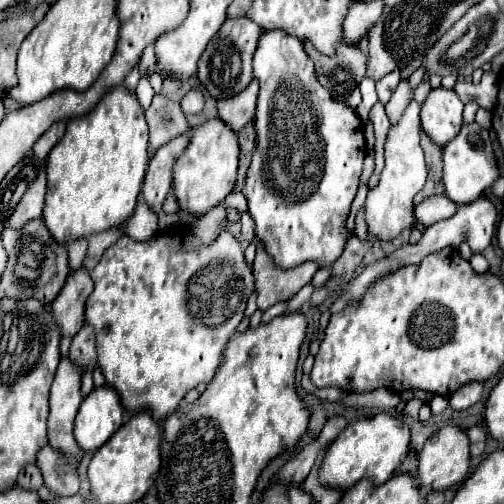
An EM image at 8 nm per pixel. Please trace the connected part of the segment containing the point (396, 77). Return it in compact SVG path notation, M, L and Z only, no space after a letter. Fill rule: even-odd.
M394 70L394 72L386 74L382 80L378 80L378 82L376 82L378 100L380 100L382 104L386 104L386 102L390 100L390 96L392 96L392 92L396 90L398 82L400 82L400 70Z

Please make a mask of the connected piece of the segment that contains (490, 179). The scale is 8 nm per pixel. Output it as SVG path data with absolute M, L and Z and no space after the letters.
M476 122L462 124L458 136L442 148L442 162L444 162L442 182L446 188L446 196L456 204L474 202L498 178L498 168L496 168L496 158L492 152L490 134L486 128L482 128Z

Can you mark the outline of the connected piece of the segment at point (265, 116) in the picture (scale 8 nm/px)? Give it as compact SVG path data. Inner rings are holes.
M280 28L262 32L252 64L254 78L260 82L254 120L258 146L242 192L248 200L248 212L256 222L256 236L282 268L298 266L308 260L314 260L320 266L332 266L346 244L344 222L358 192L358 180L366 156L362 122L352 108L334 100L330 92L320 86L314 74L314 64L306 56L300 38L290 36Z

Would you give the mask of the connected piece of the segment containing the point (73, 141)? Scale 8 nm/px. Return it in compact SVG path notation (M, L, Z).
M124 86L112 88L102 100L80 118L72 118L66 126L64 138L52 148L48 156L48 192L44 206L44 224L52 238L60 244L120 226L136 208L142 190L144 172L148 168L148 126L144 108L134 92Z

